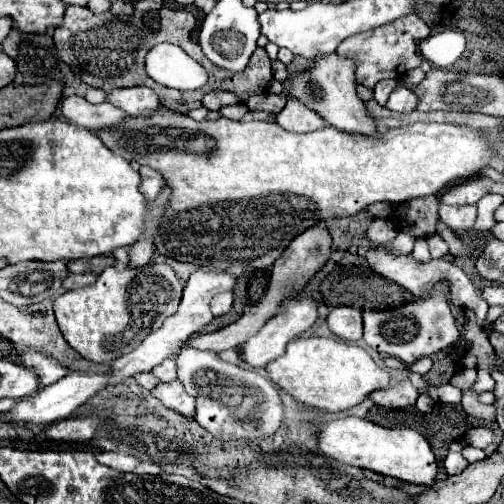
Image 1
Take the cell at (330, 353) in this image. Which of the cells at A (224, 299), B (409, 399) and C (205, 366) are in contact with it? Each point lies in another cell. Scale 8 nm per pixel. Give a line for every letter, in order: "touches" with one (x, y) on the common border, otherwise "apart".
A: apart
B: touches (379, 389)
C: touches (272, 382)

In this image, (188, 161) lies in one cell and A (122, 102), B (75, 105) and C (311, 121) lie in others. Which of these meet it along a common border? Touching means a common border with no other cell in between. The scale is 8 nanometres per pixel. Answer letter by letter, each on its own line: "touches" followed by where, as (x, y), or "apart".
A: touches (142, 115)
B: touches (115, 126)
C: touches (294, 131)

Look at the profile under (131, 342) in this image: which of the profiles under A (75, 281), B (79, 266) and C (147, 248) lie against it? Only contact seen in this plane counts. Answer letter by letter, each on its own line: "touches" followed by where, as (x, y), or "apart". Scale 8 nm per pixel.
A: touches (84, 286)
B: touches (107, 267)
C: touches (140, 266)

